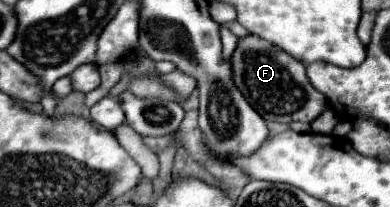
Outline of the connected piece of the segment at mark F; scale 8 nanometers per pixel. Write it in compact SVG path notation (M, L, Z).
M246 34L238 40L238 46L230 58L232 80L236 88L244 94L248 104L264 118L272 122L314 122L326 108L328 100L320 94L306 76L304 62L296 62L278 46L264 42L264 38L256 38L256 34Z

